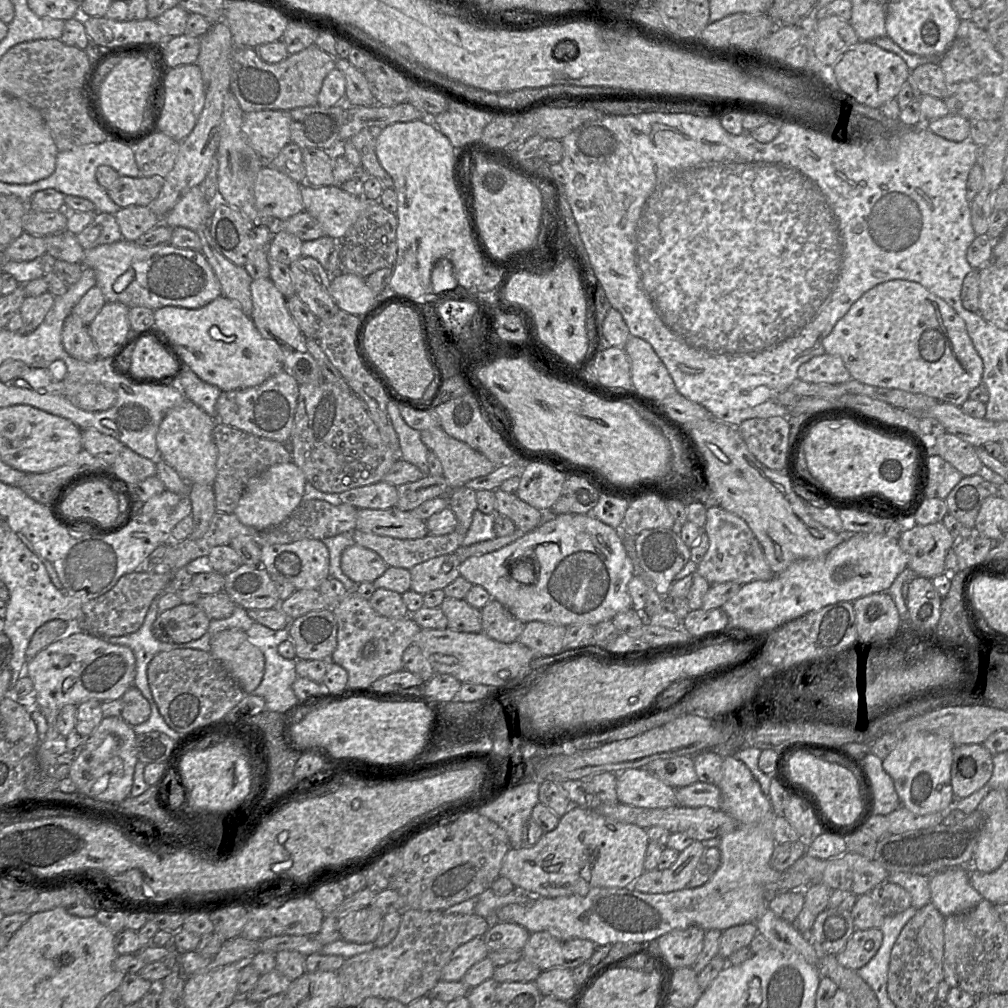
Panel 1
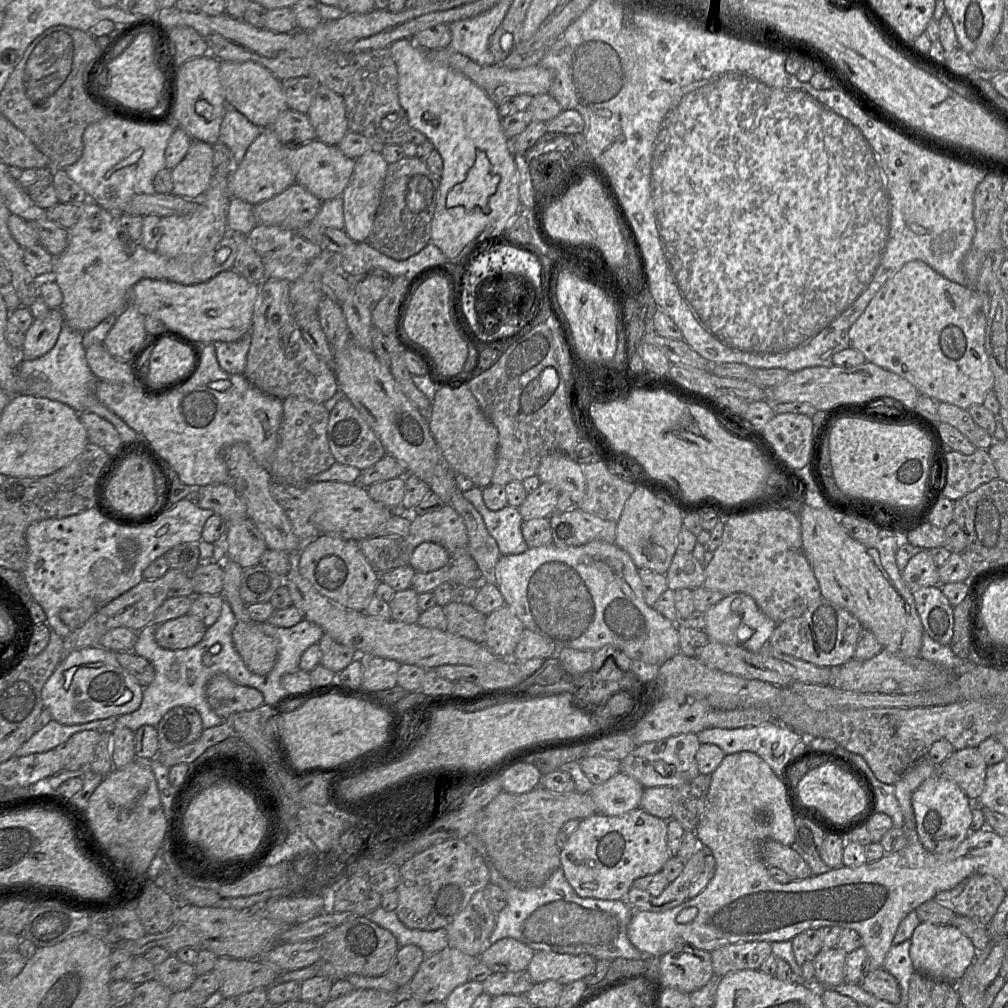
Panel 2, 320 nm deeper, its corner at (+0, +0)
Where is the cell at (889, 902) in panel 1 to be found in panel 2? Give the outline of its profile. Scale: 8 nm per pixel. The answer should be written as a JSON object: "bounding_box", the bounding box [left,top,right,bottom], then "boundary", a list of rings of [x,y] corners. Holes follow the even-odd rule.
{"bounding_box":[934,874,1007,927],"boundary":[[[973,874],[954,888],[938,893],[934,900],[987,927],[1006,895],[1007,891],[994,877]]]}

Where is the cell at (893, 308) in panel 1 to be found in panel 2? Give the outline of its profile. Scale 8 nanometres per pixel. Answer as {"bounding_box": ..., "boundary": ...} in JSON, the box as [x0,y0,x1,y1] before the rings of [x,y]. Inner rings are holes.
{"bounding_box":[849,260,994,410],"boundary":[[[920,260],[907,262],[893,277],[888,279],[849,330],[850,347],[861,352],[866,362],[901,376],[918,390],[919,395],[927,395],[937,402],[949,403],[965,410],[973,405],[983,405],[987,392],[993,389],[994,376],[985,351],[985,335],[986,318],[983,311],[983,302],[977,291],[973,287],[962,286],[948,280]]]}

